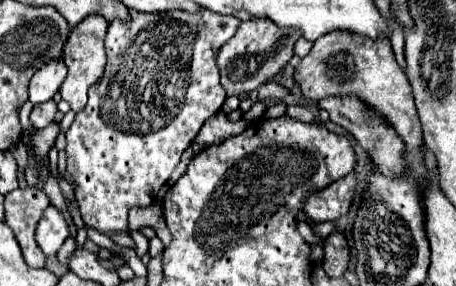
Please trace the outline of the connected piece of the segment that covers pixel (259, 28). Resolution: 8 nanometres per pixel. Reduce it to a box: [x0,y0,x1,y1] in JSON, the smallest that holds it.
[216,18,302,96]

